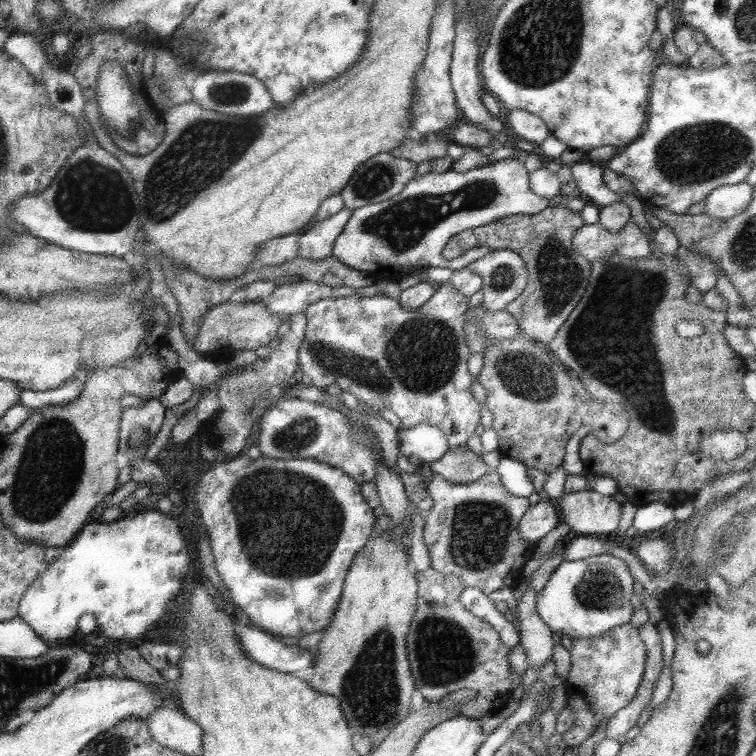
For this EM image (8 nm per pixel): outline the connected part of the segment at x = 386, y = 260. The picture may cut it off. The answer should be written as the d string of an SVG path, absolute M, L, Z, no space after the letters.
M507 158L493 161L464 172L455 172L451 168L441 170L439 174L428 172L413 177L398 194L395 194L395 197L360 206L349 213L349 218L343 225L343 230L333 241L330 256L353 270L362 271L365 274L373 272L373 278L377 281L398 282L412 270L437 266L449 268L453 271L482 258L490 251L487 246L475 246L475 248L469 248L469 250L465 250L464 253L451 260L444 259L441 251L445 243L454 234L462 230L495 223L503 217L513 214L523 214L523 216L538 214L545 208L548 208L547 199L531 192L528 185L528 172L525 170L521 159Z

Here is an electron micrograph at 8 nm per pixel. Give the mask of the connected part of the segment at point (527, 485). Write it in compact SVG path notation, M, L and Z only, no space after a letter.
M501 457L494 472L506 491L513 496L526 498L534 492L531 480L527 476L527 466L508 457Z

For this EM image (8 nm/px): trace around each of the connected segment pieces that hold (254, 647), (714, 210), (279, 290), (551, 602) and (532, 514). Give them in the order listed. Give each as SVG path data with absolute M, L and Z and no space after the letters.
M240 619L235 622L234 633L238 638L240 649L255 664L265 666L267 670L294 675L303 682L309 680L313 672L314 650L279 643L270 633L243 625Z
M745 180L737 184L718 186L703 202L703 215L727 220L745 210L752 197L752 186Z
M301 280L277 285L263 303L269 313L288 318L304 312L313 302L331 298L329 285Z
M607 553L577 561L560 562L555 570L552 570L551 576L543 588L536 591L535 610L537 616L553 635L567 636L569 639L595 638L615 626L627 624L634 610L629 603L634 579L633 571L633 568L628 566L624 560Z
M544 497L527 507L517 525L521 542L533 547L541 537L560 522L559 511Z

